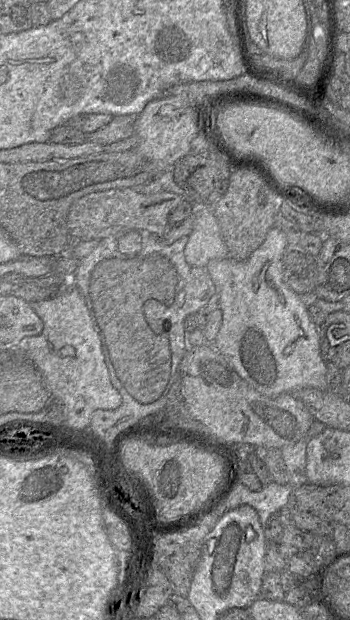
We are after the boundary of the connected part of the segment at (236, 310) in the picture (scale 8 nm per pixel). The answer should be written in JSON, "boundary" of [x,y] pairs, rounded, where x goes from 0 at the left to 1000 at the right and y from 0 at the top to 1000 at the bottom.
{"boundary":[[[780,365],[746,397],[709,418],[649,415],[603,419],[589,427],[626,476],[626,497],[637,505],[611,561],[691,611],[763,640],[837,634],[866,626],[943,629],[931,613],[931,582],[914,561],[911,524],[891,518],[880,495],[809,450],[809,408],[820,394],[814,376]]]}

